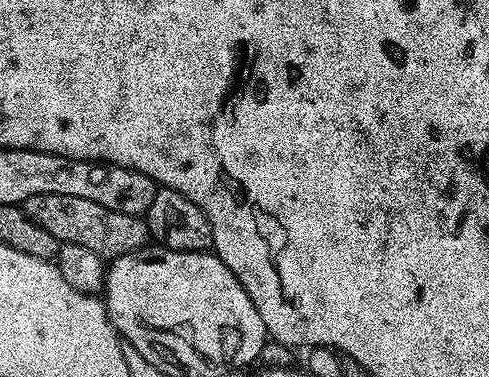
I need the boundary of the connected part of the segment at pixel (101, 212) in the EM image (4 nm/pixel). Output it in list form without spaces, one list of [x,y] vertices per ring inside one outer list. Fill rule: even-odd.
[[[37,194],[24,203],[26,215],[44,232],[52,232],[58,243],[80,244],[96,252],[103,260],[113,260],[122,254],[140,250],[148,242],[148,231],[141,217],[124,212],[112,212],[96,200],[80,200],[76,196],[56,196],[55,194]]]

